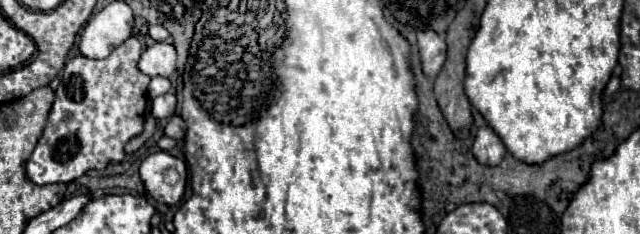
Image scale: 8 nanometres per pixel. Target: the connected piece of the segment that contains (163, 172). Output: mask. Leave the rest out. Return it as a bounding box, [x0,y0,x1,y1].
[139,151,187,205]

